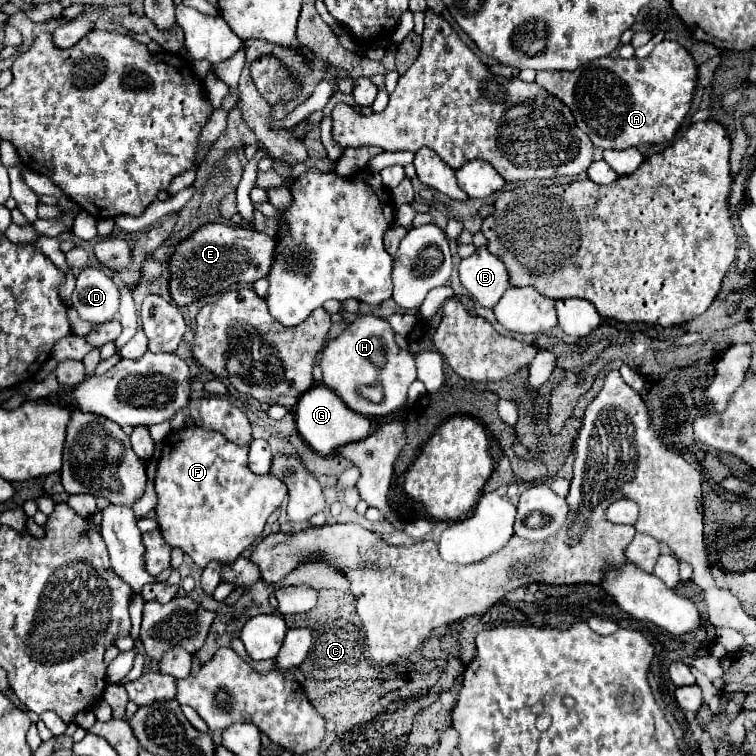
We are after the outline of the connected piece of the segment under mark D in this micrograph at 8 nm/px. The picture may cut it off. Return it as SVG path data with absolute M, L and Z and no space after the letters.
M84 268L76 278L72 306L78 310L80 318L92 324L110 322L116 318L120 306L118 286L102 270Z

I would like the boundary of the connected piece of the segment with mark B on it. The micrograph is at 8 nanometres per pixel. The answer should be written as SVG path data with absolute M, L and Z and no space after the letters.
M476 248L472 256L462 258L458 266L458 276L462 286L484 308L496 306L496 302L510 286L506 266L486 248Z

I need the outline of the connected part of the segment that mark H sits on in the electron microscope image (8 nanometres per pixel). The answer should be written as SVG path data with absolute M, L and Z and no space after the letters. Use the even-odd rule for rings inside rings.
M374 314L358 316L336 340L328 342L320 356L320 368L324 374L324 384L350 410L362 416L386 416L402 408L408 400L408 386L416 380L414 356L396 344L392 326ZM368 386L378 386L382 398L370 400L368 394L364 394Z

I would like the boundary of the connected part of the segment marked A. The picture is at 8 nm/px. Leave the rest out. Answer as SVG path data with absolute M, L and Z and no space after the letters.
M662 40L660 44L654 46L654 50L646 58L624 60L624 58L606 56L588 62L574 72L538 72L536 84L546 88L556 98L560 98L572 110L578 128L588 134L594 146L624 150L628 146L662 144L666 140L672 140L678 126L684 122L690 110L696 78L698 78L696 64L692 56L684 50L684 46L680 46L674 40Z

